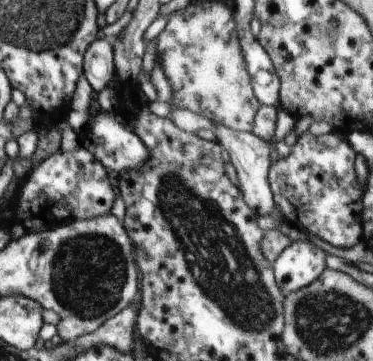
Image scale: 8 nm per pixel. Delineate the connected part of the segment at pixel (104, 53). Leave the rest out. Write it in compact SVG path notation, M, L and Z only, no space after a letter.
M102 34L96 38L84 54L84 75L92 89L100 93L112 79L115 79L113 43L110 38Z

